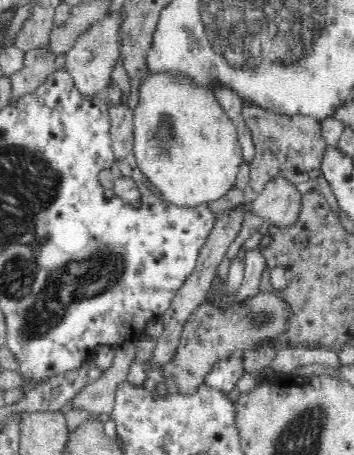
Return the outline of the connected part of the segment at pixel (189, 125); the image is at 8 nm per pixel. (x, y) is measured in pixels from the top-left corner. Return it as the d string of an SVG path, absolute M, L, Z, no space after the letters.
M149 70L138 86L138 103L133 111L133 154L148 182L158 188L164 200L177 207L193 207L220 198L236 180L243 162L237 130L210 88L184 73Z

